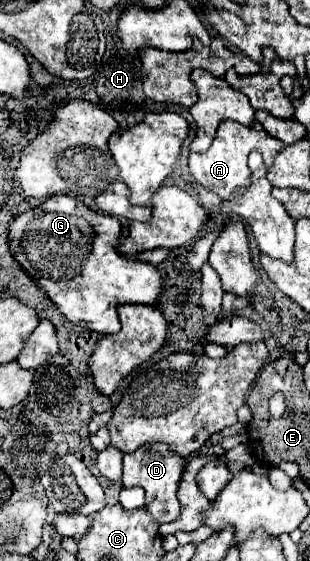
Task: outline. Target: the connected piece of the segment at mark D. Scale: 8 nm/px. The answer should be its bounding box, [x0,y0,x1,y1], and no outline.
[122,443,190,523]

